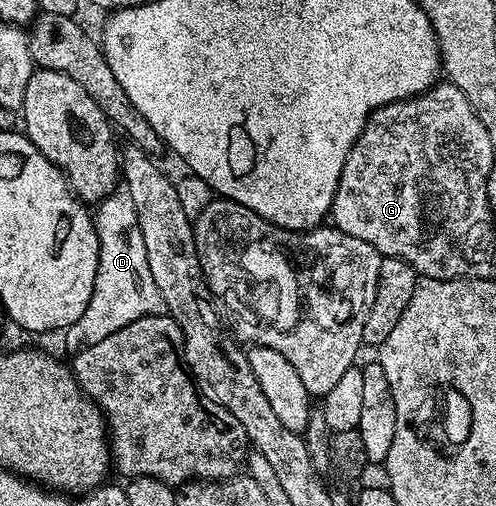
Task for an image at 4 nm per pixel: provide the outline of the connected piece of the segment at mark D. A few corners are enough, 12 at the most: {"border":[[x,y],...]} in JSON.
{"border":[[131,193],[96,204],[95,289],[69,353],[166,314]]}

